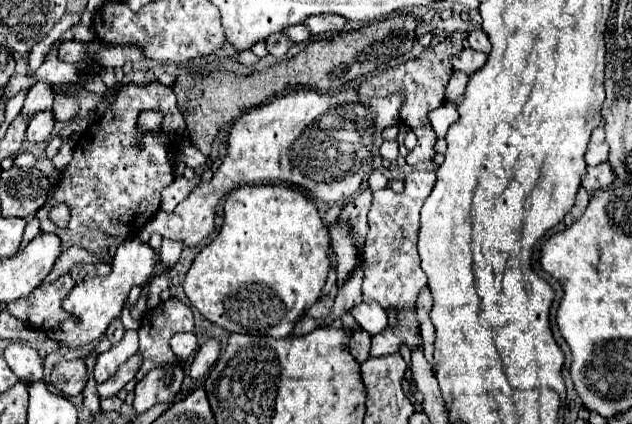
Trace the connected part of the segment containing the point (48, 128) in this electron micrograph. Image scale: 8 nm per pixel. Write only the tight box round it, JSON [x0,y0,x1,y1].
[25,111,55,143]

